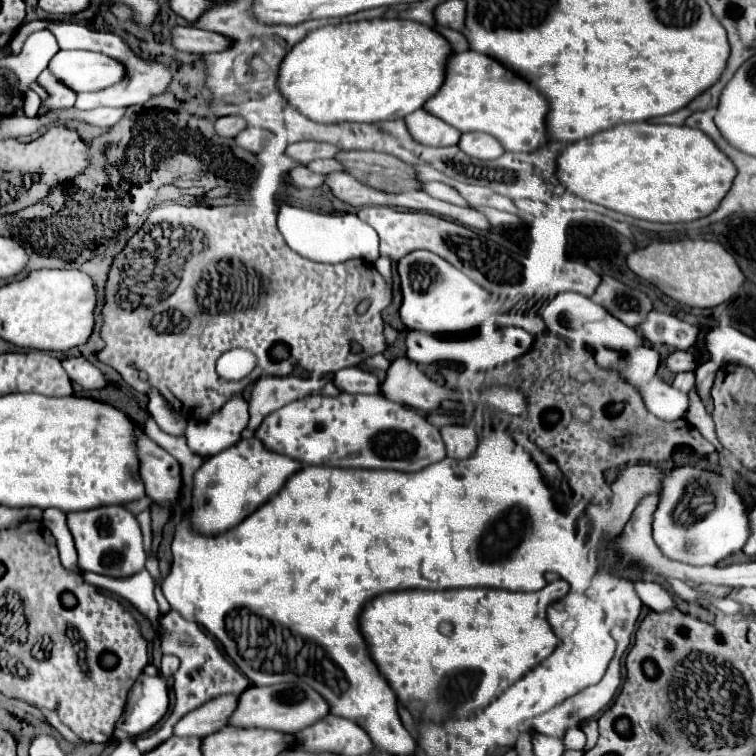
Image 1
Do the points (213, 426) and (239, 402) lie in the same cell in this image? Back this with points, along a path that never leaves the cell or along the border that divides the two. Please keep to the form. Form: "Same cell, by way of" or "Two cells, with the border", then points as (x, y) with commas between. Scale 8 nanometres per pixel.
Same cell, by way of (228, 417)

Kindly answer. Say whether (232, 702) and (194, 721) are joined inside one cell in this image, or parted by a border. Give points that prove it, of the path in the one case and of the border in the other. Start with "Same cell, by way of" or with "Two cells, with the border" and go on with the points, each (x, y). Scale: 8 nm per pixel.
Same cell, by way of (210, 716)

